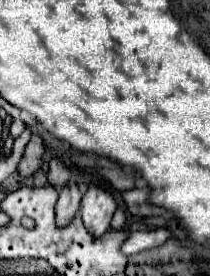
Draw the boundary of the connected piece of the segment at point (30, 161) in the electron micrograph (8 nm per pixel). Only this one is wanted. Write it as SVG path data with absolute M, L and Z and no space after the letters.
M34 133L30 137L30 143L24 149L20 163L18 163L18 169L16 169L18 175L24 179L34 177L34 173L42 167L42 157L44 157L44 139L38 133Z

